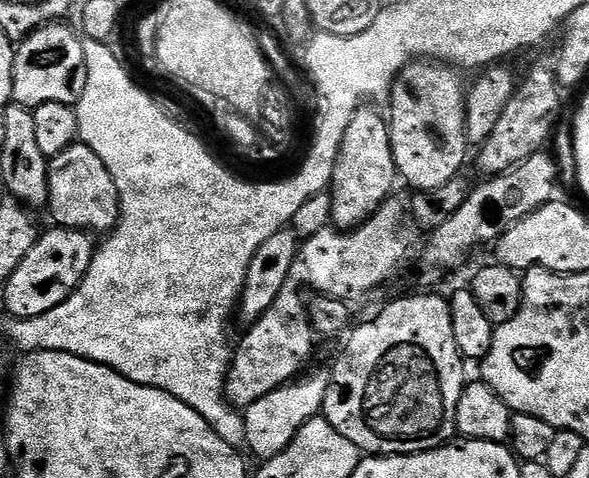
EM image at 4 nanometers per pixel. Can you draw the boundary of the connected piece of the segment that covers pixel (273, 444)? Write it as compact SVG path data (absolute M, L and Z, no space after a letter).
M328 370L307 375L267 393L267 397L255 401L244 412L247 447L250 447L255 454L261 455L260 457L268 457L283 453L283 449L287 449L287 445L291 445L295 433L299 433L301 426L308 419L318 418L323 401L327 397L331 375Z

